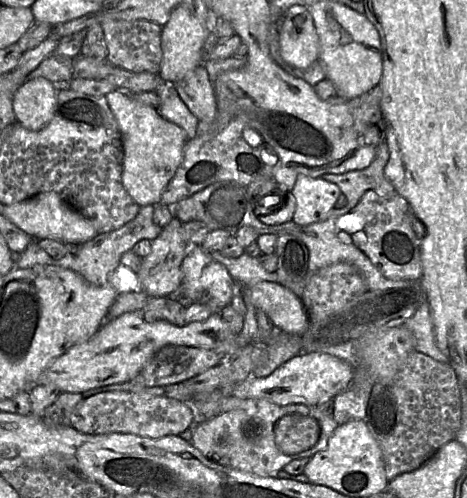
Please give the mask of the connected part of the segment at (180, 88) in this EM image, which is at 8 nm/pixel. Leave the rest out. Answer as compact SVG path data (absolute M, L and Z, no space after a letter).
M203 64L176 81L174 85L181 100L199 121L211 122L216 118L216 93Z

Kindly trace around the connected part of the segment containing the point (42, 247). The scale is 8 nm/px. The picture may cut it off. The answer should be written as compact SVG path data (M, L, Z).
M154 204L140 207L139 212L131 221L116 230L99 233L92 240L82 244L66 243L54 239L30 238L29 245L14 264L14 269L27 269L44 265L58 266L76 272L92 285L105 286L118 270L121 264L120 259L124 253L131 250L137 242L141 240L152 241L161 233L162 227L153 221L154 211Z

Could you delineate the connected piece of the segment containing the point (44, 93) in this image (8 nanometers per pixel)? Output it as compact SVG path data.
M43 77L26 80L13 97L16 122L31 131L40 131L51 121L57 104L54 84Z

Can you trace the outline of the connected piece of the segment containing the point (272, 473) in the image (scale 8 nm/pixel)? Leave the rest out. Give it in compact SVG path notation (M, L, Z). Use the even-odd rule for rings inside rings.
M248 399L255 403L254 407L227 411L194 425L191 444L208 459L222 466L262 477L276 477L293 459L301 457L310 459L316 452L324 450L334 430L339 425L332 416L324 414L316 405L280 406L265 399ZM288 414L314 417L321 428L317 443L311 449L297 455L281 452L275 442L275 425Z

